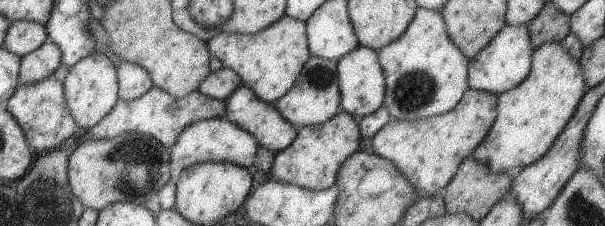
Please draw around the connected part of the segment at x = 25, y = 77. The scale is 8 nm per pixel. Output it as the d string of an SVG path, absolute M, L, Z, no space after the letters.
M47 39L37 49L20 57L18 83L25 85L44 80L61 64L59 47Z

